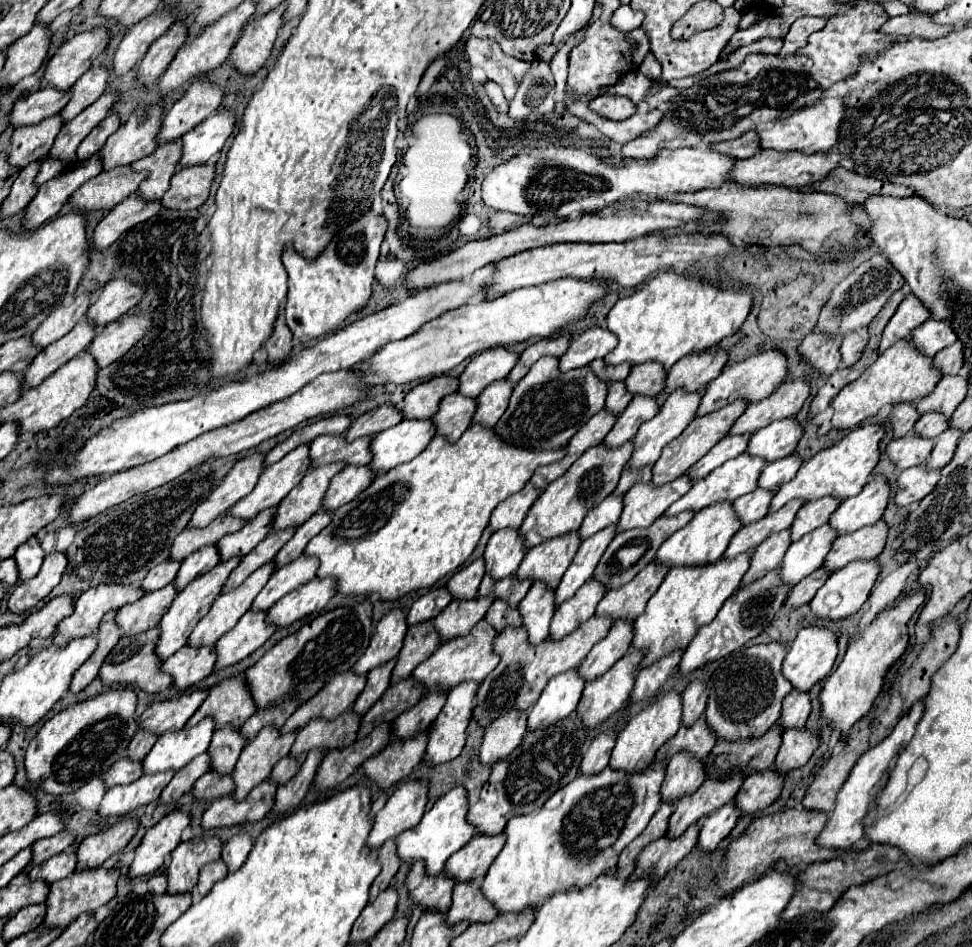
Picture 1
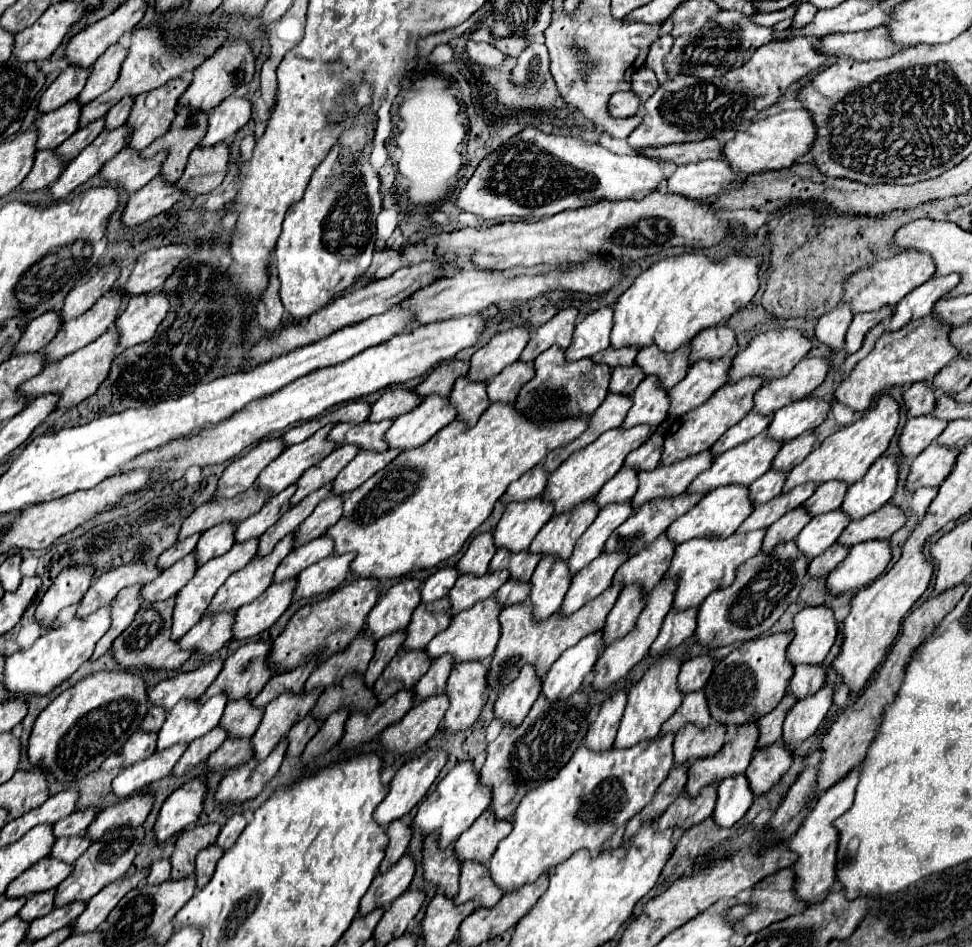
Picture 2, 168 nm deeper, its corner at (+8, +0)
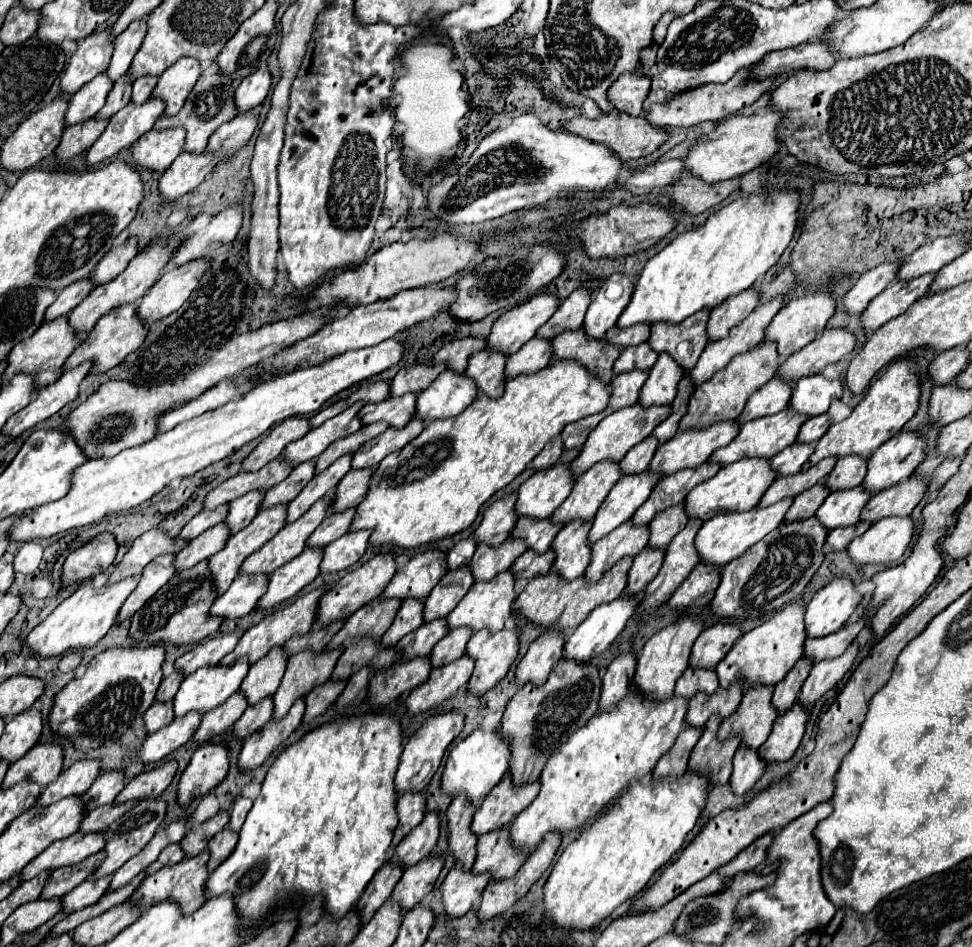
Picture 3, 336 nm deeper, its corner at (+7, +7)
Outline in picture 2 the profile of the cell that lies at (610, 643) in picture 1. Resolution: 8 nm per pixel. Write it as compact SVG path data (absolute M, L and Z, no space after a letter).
M640 586L624 588L606 618L604 644L612 644L614 640L626 636L634 628L642 608L644 608L644 594Z

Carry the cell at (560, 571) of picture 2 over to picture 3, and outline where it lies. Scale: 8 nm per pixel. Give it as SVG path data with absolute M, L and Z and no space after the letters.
M569 523L569 527L563 527L553 539L551 545L551 549L555 551L553 571L559 577L563 577L563 581L577 579L589 565L591 547L585 543L589 525L591 523L585 523L585 527L581 527L581 523Z

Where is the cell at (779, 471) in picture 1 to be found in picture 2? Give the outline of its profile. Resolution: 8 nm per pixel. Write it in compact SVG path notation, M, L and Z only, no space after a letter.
M814 432L804 434L804 436L798 436L798 438L786 442L786 444L780 448L780 452L776 454L772 468L790 472L794 466L798 466L798 464L814 450L816 442L818 442L818 436L816 436Z

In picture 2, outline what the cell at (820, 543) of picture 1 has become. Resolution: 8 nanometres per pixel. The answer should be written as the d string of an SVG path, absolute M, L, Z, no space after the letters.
M842 508L814 516L802 532L796 536L796 544L804 556L816 558L826 548L830 548L848 526L850 518L842 512Z

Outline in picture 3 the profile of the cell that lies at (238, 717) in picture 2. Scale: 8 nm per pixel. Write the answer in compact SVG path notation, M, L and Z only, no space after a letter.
M277 647L277 651L269 651L269 655L265 659L261 659L261 663L255 663L247 677L241 683L241 693L247 699L247 705L257 705L261 699L265 697L273 697L273 693L277 691L281 677L285 673L285 663L287 657L283 655L283 649Z

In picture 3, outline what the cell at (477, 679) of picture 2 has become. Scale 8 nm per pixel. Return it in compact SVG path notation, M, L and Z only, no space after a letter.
M503 629L497 635L489 635L489 631L473 633L465 651L475 661L469 691L473 695L491 691L507 675L517 657L517 649L517 629Z

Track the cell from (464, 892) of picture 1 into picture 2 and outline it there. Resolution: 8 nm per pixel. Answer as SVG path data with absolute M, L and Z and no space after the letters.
M468 860L462 864L462 876L460 876L460 892L456 896L456 902L468 902L476 900L482 906L494 906L504 896L504 890L498 890L498 886L492 882L492 876L488 874L488 864Z

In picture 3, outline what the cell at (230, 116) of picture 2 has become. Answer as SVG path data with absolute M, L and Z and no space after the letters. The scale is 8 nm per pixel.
M259 69L249 77L245 77L235 91L233 103L237 107L237 113L245 113L261 105L269 93L269 87L271 87L271 75L267 69Z

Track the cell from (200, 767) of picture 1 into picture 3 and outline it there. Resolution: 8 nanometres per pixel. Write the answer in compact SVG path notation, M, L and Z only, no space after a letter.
M241 691L233 693L233 697L229 697L221 707L217 707L217 711L203 715L203 721L193 735L193 741L195 743L209 743L217 735L231 729L231 725L243 715L245 709L247 709L247 703L245 703L245 697L241 695Z

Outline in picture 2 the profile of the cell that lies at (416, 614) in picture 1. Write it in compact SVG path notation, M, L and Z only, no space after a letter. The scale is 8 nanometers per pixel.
M440 568L436 574L432 574L426 580L426 584L422 588L422 602L434 602L434 600L446 596L458 576L460 574L456 568Z

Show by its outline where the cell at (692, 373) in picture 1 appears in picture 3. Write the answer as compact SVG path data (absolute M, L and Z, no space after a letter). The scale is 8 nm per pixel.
M749 289L743 295L735 295L733 299L727 299L725 303L721 303L721 307L715 307L711 311L709 323L707 323L709 341L727 337L731 327L739 325L755 307L757 307L755 289Z

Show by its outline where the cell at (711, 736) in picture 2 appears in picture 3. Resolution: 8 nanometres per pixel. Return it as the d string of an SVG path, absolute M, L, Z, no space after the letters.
M733 683L729 689L723 689L723 691L717 689L713 695L697 693L693 699L689 699L685 725L703 729L711 715L717 715L723 721L735 713L735 709L741 703L741 697L743 697L743 687L739 683Z

